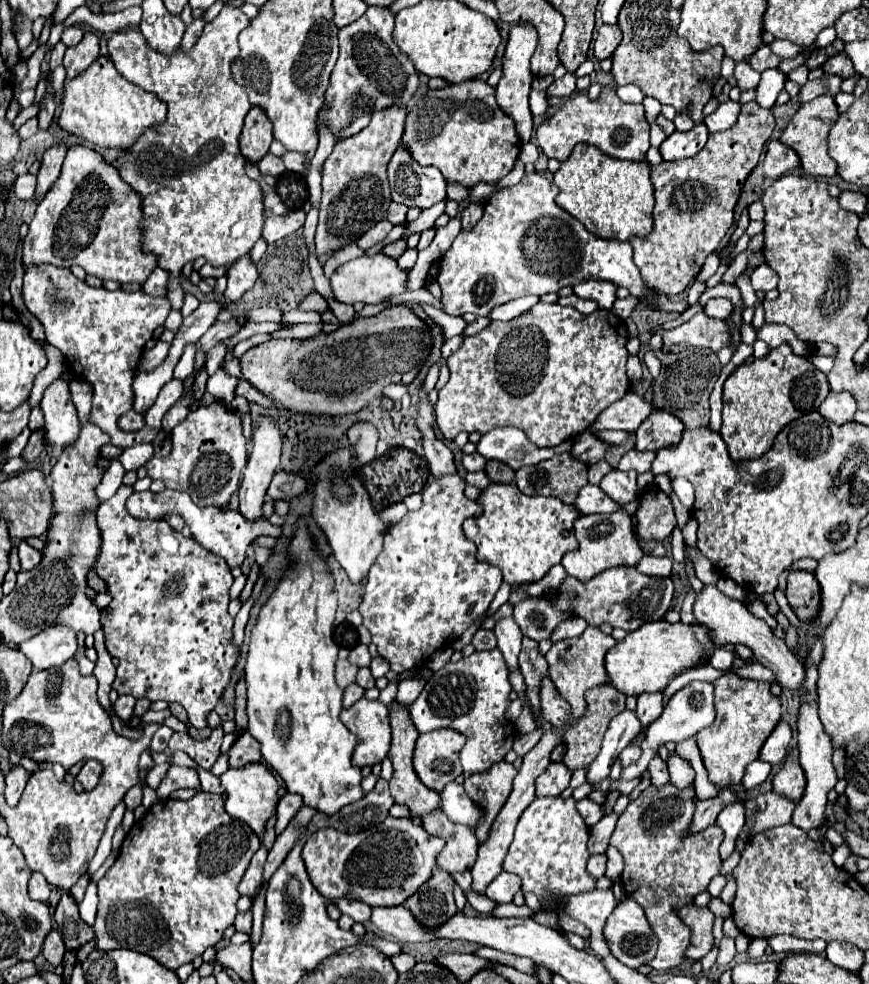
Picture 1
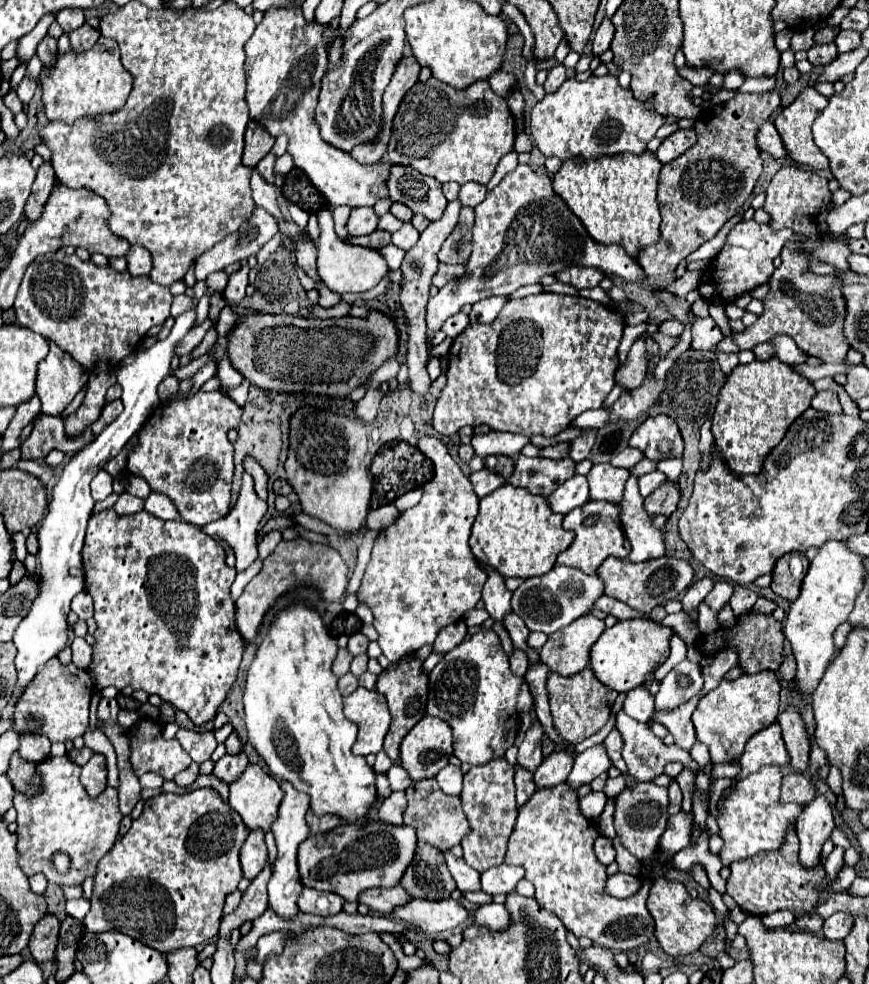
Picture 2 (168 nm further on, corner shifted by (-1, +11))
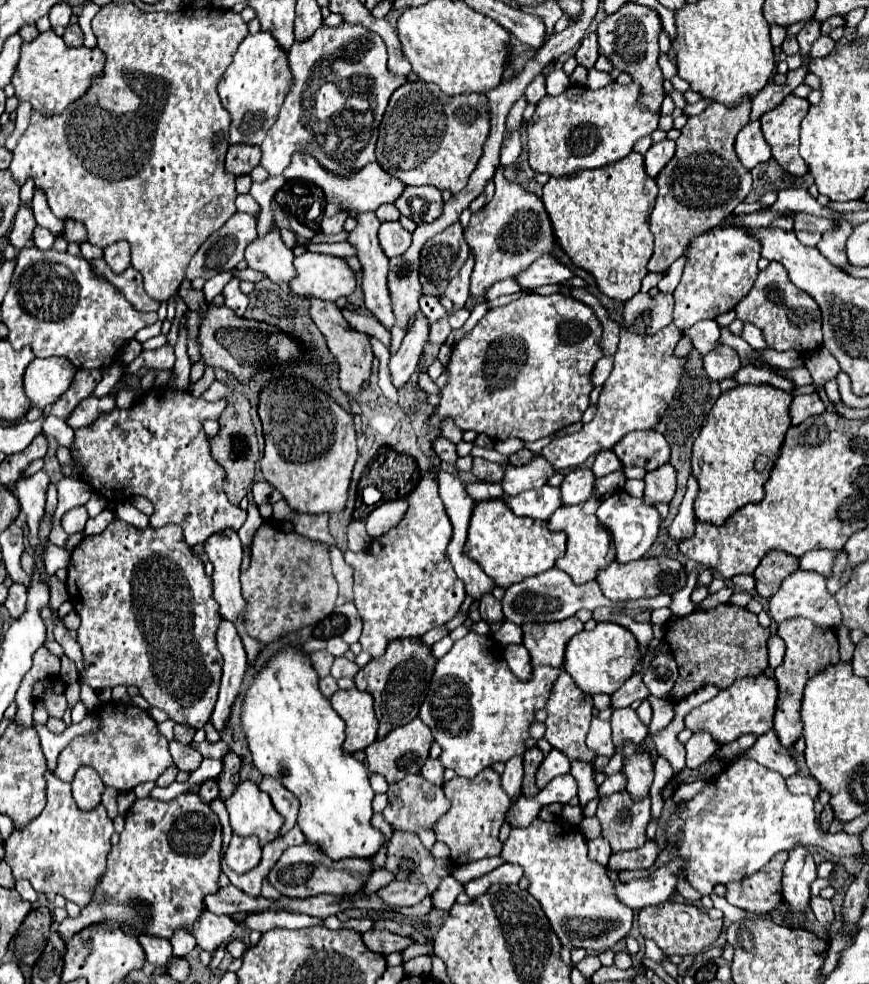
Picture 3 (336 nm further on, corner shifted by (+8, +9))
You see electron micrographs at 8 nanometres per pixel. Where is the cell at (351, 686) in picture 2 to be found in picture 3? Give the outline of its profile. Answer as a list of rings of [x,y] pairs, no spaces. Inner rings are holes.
[[[325,676],[325,678],[319,680],[319,690],[321,690],[321,694],[323,694],[325,698],[331,698],[333,692],[339,690],[339,688],[337,688],[337,682],[333,680],[333,676]]]

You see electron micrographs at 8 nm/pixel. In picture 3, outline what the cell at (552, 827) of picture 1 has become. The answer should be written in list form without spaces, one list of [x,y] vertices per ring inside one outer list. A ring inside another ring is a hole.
[[[535,818],[527,828],[513,828],[507,842],[503,844],[501,852],[505,862],[513,862],[523,866],[525,878],[529,878],[529,894],[535,896],[543,912],[547,914],[553,932],[561,940],[561,946],[569,948],[585,948],[595,952],[605,952],[613,948],[613,944],[621,938],[625,938],[633,924],[633,910],[629,906],[623,906],[619,898],[615,896],[613,884],[607,876],[607,868],[601,864],[595,864],[587,858],[587,840],[579,832],[577,826],[563,824],[563,822],[543,822]]]

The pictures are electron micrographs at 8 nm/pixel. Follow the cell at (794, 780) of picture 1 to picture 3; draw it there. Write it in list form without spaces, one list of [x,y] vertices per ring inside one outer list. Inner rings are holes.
[[[807,618],[785,620],[783,624],[779,624],[777,634],[785,640],[787,652],[785,652],[783,662],[775,668],[775,680],[779,684],[775,732],[779,736],[779,742],[785,748],[791,748],[803,732],[803,722],[801,722],[801,714],[799,714],[803,688],[805,688],[807,680],[811,680],[825,668],[835,666],[839,662],[839,642],[837,642],[837,632],[833,628],[819,628],[817,624],[811,624],[811,620],[807,620]]]

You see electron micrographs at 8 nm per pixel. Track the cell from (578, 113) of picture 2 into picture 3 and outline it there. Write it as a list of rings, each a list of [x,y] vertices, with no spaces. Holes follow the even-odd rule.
[[[613,82],[601,90],[589,90],[587,86],[579,86],[579,84],[569,86],[559,96],[545,96],[537,104],[533,118],[527,122],[529,166],[533,168],[533,172],[545,172],[549,176],[563,178],[569,174],[577,174],[581,170],[593,170],[593,168],[613,164],[625,158],[633,150],[633,144],[639,138],[649,136],[657,128],[657,120],[659,114],[639,108],[639,86],[633,82],[629,86],[621,86]]]

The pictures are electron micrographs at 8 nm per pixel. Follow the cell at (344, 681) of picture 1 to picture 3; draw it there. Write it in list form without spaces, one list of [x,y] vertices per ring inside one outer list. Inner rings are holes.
[[[325,650],[311,652],[309,658],[311,658],[311,664],[313,664],[315,672],[319,674],[319,678],[323,678],[323,676],[327,676],[327,674],[331,672],[331,664],[333,664],[335,658],[333,658],[329,652],[325,652]]]

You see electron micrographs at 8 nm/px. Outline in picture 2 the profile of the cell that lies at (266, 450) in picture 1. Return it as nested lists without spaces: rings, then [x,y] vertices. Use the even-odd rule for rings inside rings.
[[[244,472],[240,496],[238,496],[234,508],[228,512],[228,516],[222,518],[222,520],[212,522],[212,524],[208,524],[208,526],[202,526],[202,532],[206,532],[208,536],[214,536],[214,538],[222,538],[224,542],[228,542],[228,544],[234,548],[234,554],[236,554],[236,570],[238,570],[238,572],[246,570],[246,568],[258,558],[256,534],[258,534],[258,524],[260,524],[260,520],[264,518],[266,510],[268,510],[266,500],[258,498],[258,494],[256,494],[256,490],[254,490],[254,478],[252,478],[248,472]]]

